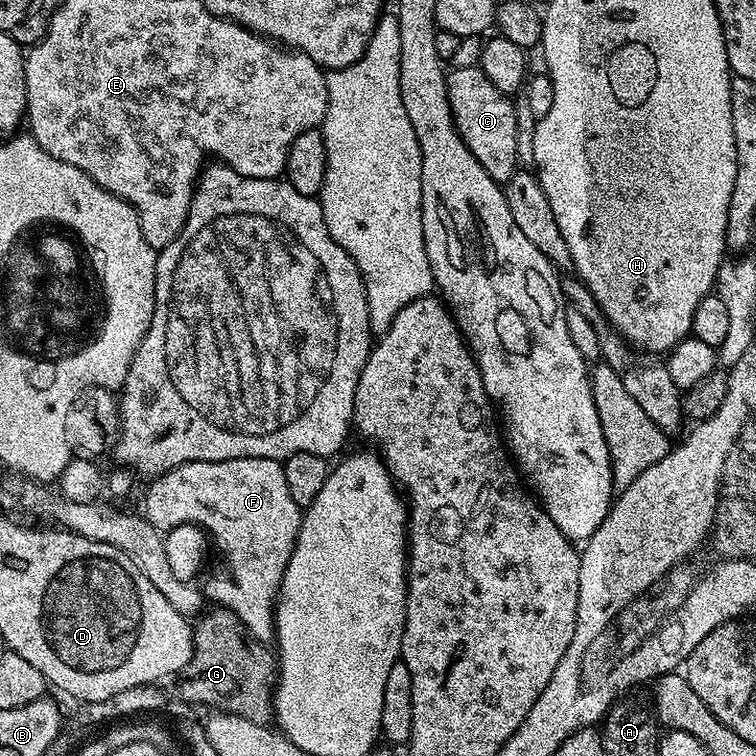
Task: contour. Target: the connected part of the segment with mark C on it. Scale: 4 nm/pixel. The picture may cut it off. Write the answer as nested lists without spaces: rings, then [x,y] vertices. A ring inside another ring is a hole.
[[[479,66],[466,69],[452,68],[447,73],[448,101],[456,129],[462,134],[470,154],[482,162],[482,170],[499,185],[505,184],[518,170],[516,151],[520,148],[520,132],[516,129],[516,108],[509,97],[498,90],[482,74]]]

